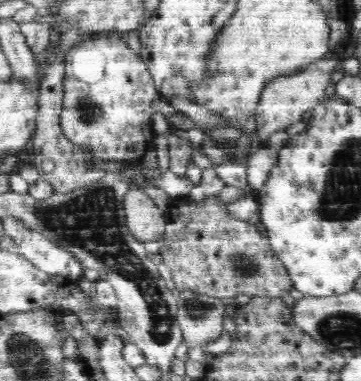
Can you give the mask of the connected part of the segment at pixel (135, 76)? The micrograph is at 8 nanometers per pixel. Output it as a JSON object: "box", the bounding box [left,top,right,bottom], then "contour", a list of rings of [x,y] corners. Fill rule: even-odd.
{"box":[60,35,155,167],"contour":[[[111,35],[111,41],[107,37],[97,39],[83,39],[85,43],[72,47],[65,56],[62,110],[60,111],[60,128],[65,139],[68,139],[77,147],[90,149],[90,154],[95,159],[122,163],[125,167],[139,165],[143,161],[143,155],[152,148],[154,134],[152,133],[151,117],[153,107],[151,103],[155,99],[155,84],[145,62],[140,54],[135,53],[126,41],[121,41],[119,35]]]}

